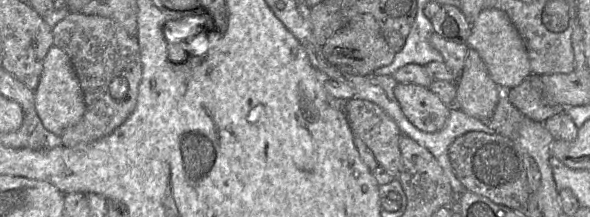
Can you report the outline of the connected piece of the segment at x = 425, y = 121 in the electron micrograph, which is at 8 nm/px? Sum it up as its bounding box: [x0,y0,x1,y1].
[393,83,450,133]

